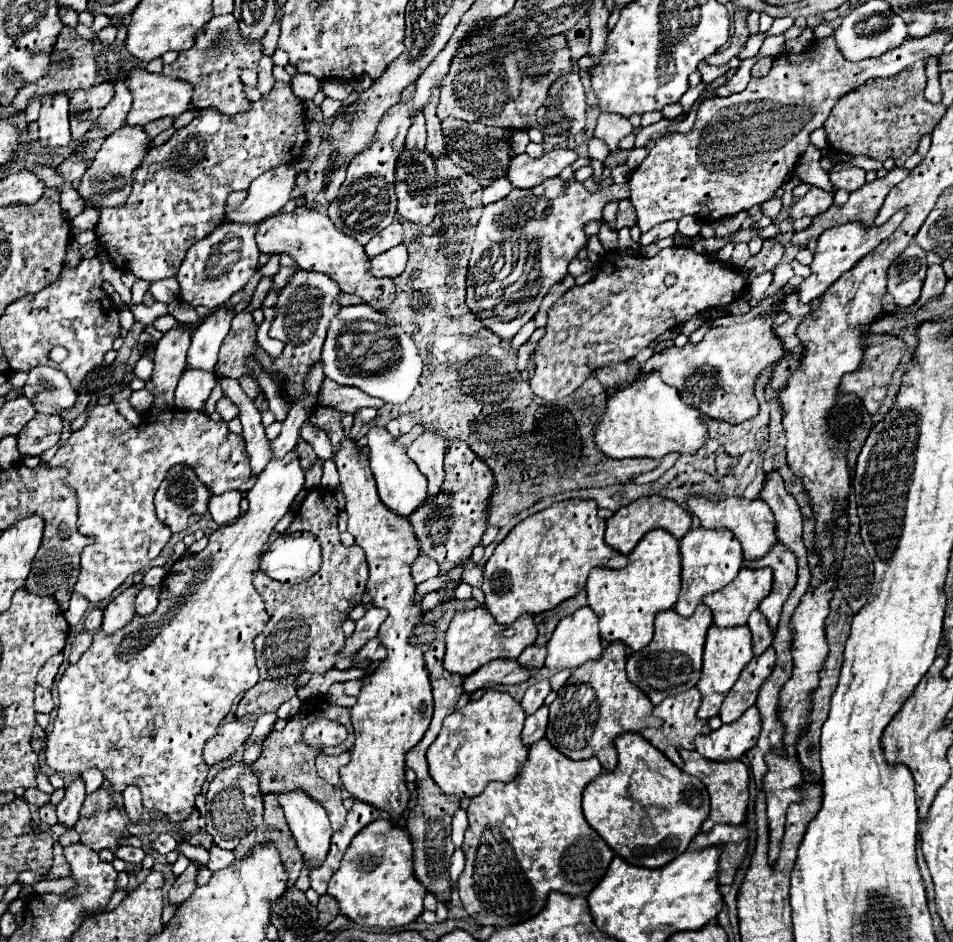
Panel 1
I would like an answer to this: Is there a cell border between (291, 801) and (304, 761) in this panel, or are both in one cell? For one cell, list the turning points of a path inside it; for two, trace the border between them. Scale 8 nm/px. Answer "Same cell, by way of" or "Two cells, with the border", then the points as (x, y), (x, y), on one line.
Two cells, with the border (276, 795), (296, 789), (304, 790), (313, 800), (323, 805), (334, 831)

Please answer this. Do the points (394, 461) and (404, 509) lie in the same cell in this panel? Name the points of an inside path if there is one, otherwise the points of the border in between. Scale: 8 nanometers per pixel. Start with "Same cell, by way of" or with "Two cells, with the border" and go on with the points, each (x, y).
Same cell, by way of (403, 485)

